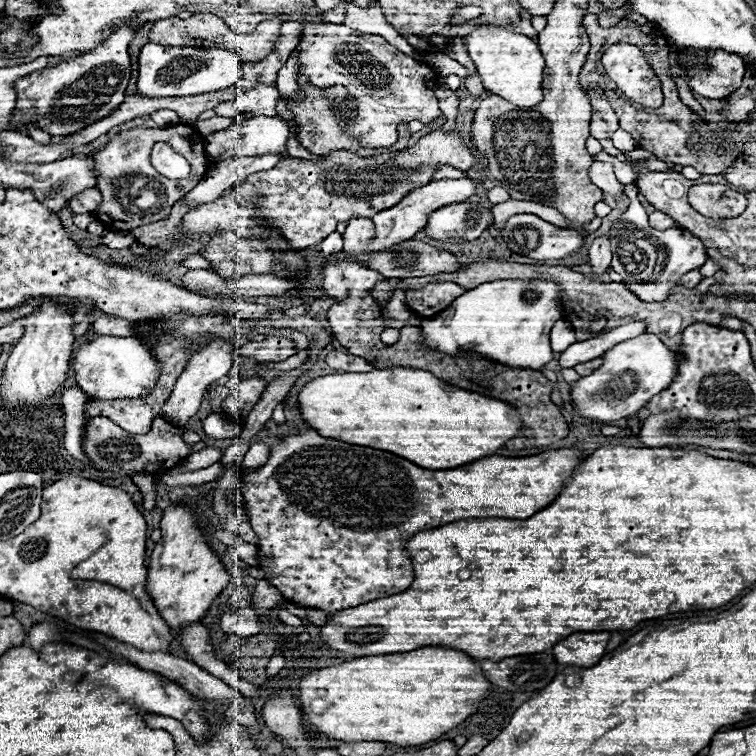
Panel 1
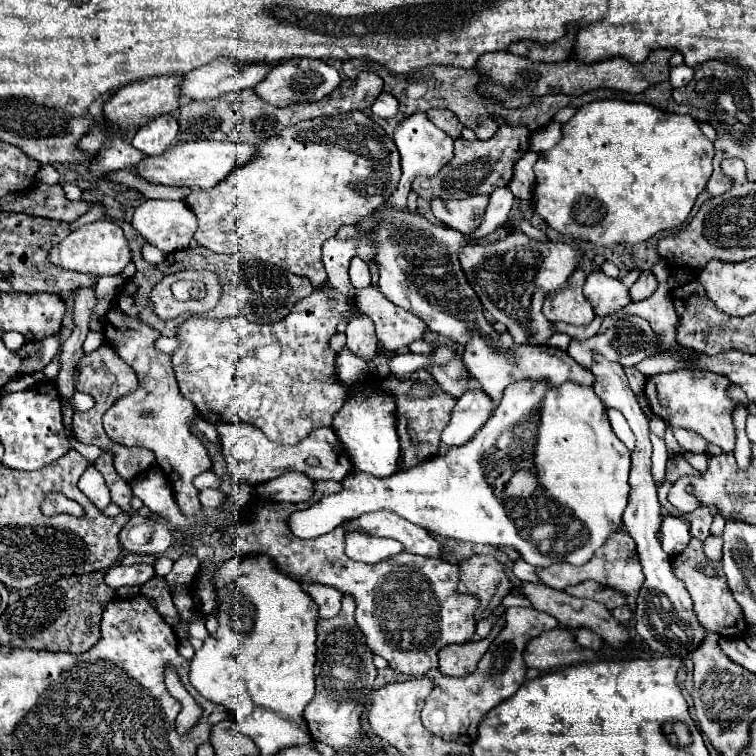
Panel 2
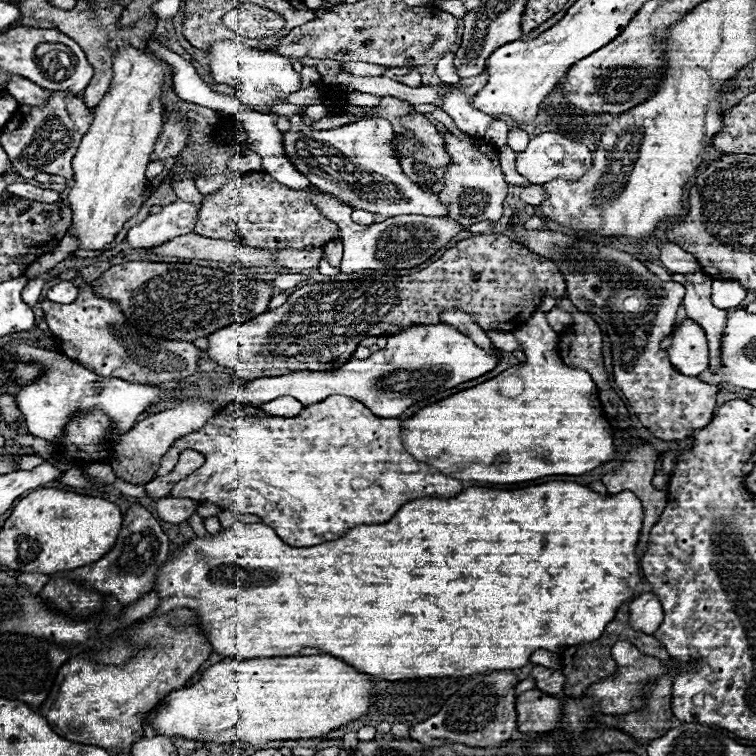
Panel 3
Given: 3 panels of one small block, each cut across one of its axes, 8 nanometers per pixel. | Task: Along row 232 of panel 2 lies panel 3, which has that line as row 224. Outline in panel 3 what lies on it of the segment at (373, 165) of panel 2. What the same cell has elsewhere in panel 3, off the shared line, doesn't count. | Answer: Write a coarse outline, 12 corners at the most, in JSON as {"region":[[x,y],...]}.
{"region":[[270,174],[204,198],[204,237],[324,246],[338,226]]}

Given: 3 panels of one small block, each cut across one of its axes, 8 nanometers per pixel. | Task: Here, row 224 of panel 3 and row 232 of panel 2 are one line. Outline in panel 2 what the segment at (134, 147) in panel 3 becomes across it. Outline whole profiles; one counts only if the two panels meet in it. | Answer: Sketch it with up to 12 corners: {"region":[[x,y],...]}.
{"region":[[110,220],[70,232],[48,252],[64,270],[120,274],[130,264]]}

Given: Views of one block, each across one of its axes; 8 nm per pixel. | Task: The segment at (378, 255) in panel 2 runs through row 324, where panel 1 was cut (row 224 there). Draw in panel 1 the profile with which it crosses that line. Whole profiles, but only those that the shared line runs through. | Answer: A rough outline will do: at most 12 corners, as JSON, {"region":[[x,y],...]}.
{"region":[[444,206],[428,218],[434,240],[476,240],[494,222],[488,208]]}

